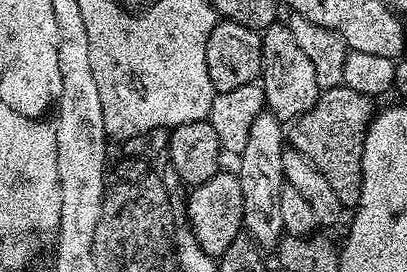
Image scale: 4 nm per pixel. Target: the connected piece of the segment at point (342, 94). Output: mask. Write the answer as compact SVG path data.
M344 85L339 87L327 87L321 92L321 96L315 101L315 105L307 113L294 119L287 127L287 143L290 148L295 149L300 155L305 155L327 177L331 190L335 197L339 197L342 208L356 208L361 192L363 181L363 141L365 140L365 128L373 120L375 114L374 100L363 93L355 93L355 89Z

